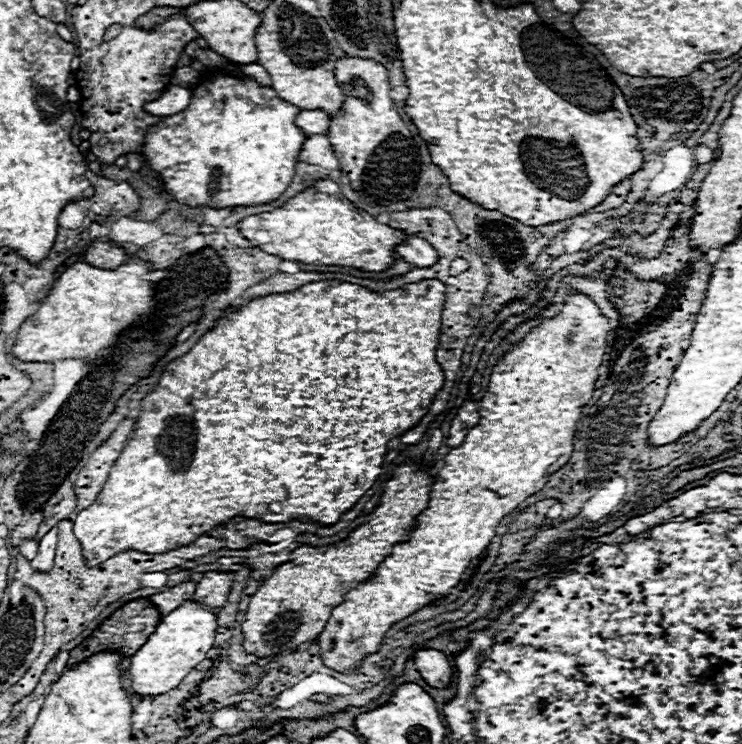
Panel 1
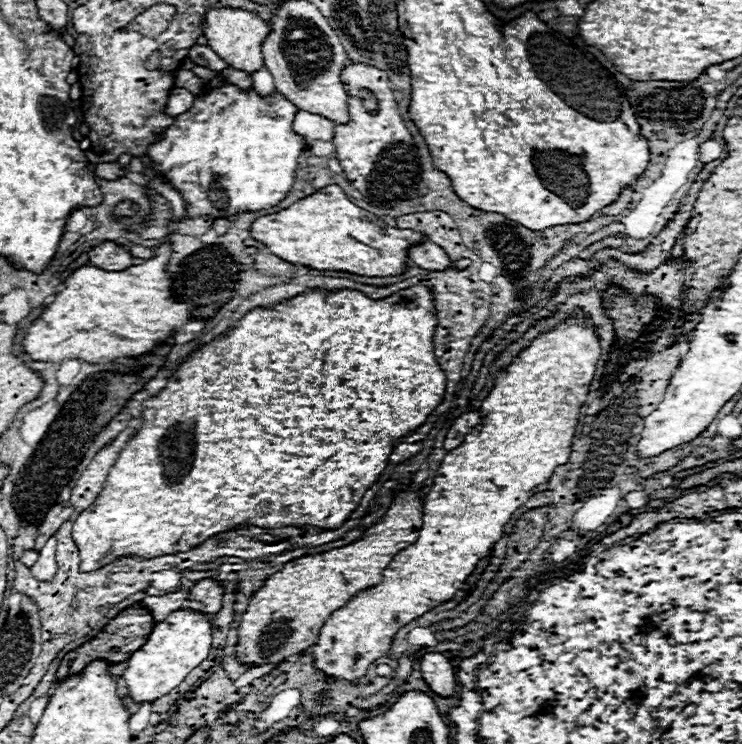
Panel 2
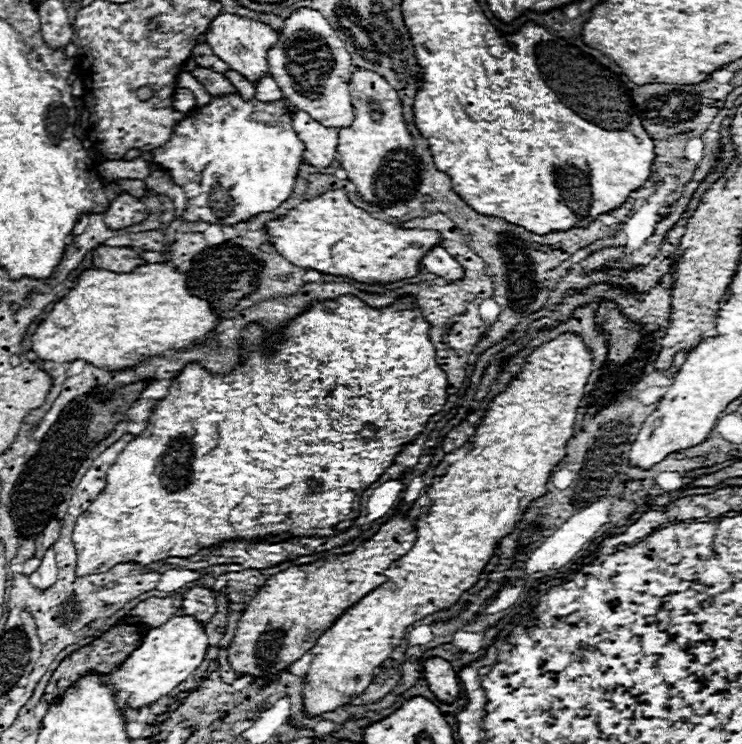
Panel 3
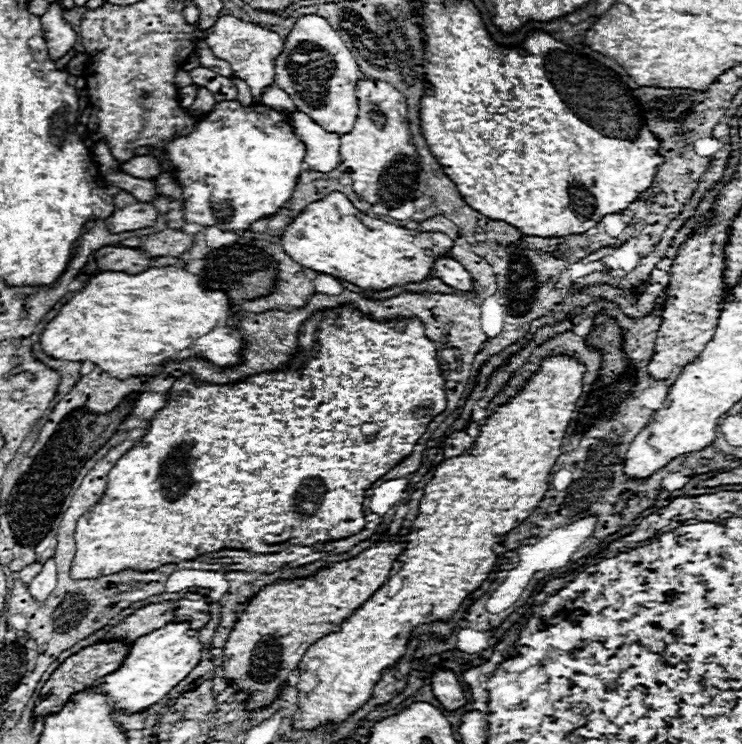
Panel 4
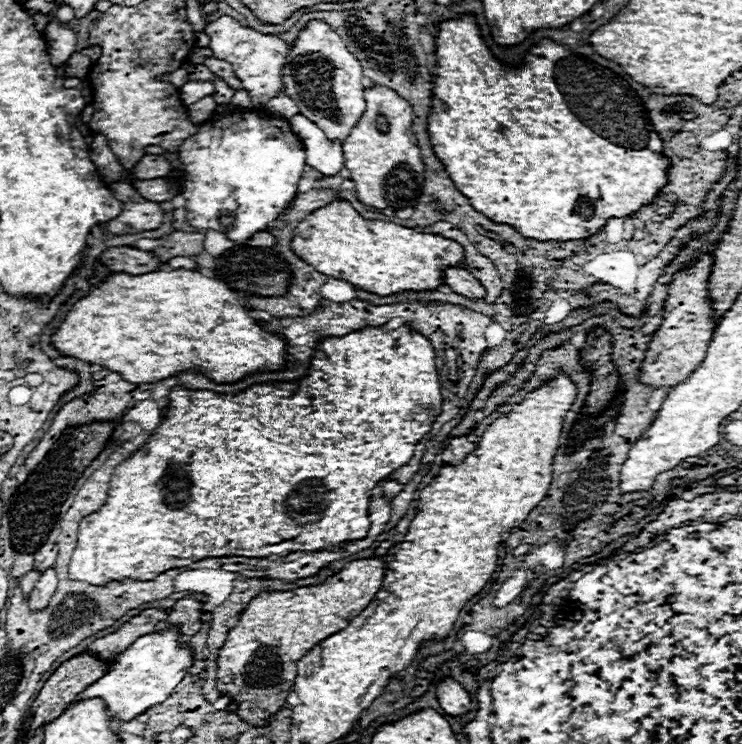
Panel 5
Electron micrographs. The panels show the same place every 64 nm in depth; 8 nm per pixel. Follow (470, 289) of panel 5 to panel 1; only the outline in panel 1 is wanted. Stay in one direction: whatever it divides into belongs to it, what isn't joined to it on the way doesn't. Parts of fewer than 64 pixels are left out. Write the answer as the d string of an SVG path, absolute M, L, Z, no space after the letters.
M408 236L408 240L404 240L404 244L400 244L400 248L396 248L396 252L400 258L404 258L406 262L420 266L420 268L432 266L438 258L436 250L426 240L416 238L416 236Z

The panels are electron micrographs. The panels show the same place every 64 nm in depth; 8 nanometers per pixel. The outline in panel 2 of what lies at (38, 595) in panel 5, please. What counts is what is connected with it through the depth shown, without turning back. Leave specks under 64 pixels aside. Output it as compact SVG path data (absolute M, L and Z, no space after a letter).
M50 536L48 542L40 550L38 562L30 568L30 572L32 572L34 578L38 578L38 580L50 580L56 574L54 552L56 552L56 536Z

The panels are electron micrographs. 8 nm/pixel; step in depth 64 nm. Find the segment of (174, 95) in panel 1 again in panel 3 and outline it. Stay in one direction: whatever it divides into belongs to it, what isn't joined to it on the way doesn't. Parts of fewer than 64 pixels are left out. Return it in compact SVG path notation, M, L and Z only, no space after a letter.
M178 88L176 96L174 96L174 108L178 112L190 112L194 106L196 106L194 94L190 90L186 90L186 88Z

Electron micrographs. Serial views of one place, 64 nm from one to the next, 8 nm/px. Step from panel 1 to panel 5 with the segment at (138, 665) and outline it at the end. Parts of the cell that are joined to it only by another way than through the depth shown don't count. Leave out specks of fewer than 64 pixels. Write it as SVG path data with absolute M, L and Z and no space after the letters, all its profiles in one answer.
M174 626L168 630L140 636L132 646L118 654L108 672L100 680L90 684L86 690L82 690L76 700L102 698L108 704L108 710L112 712L110 718L118 720L132 720L148 708L164 702L194 662L192 648L184 646L180 636L180 628Z

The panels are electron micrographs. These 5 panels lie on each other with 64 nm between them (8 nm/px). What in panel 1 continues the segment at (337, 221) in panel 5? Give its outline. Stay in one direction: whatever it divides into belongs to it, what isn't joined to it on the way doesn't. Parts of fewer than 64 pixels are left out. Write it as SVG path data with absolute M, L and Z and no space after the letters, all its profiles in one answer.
M318 180L290 198L284 206L246 216L236 226L250 244L256 244L268 254L276 254L292 262L350 266L368 272L386 270L394 260L394 246L400 244L406 234L380 224L368 212L356 208L356 204L344 198L338 184L332 180Z

